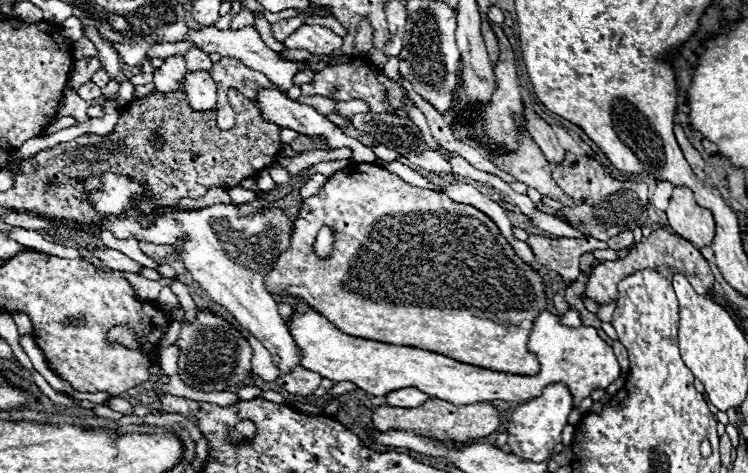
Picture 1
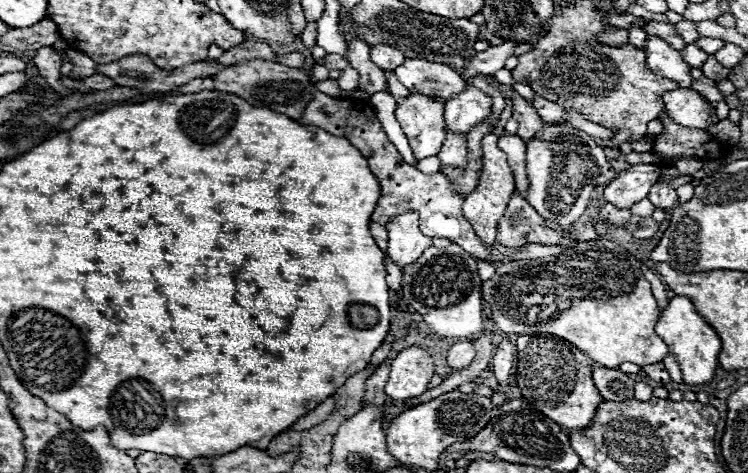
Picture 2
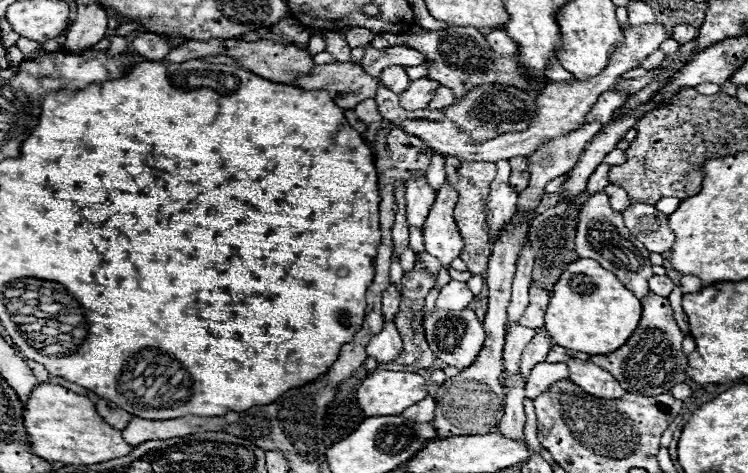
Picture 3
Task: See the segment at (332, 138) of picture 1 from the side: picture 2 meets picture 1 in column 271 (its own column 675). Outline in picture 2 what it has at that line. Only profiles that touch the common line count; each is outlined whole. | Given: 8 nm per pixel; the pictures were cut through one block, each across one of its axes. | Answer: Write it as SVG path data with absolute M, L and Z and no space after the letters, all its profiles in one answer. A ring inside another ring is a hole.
M676 88L664 94L664 112L680 126L706 130L718 122L716 108L692 88Z

